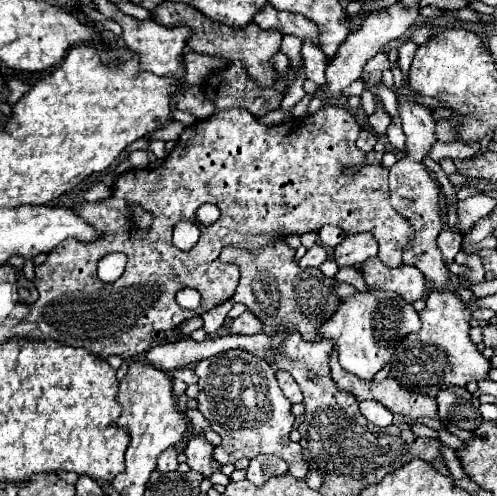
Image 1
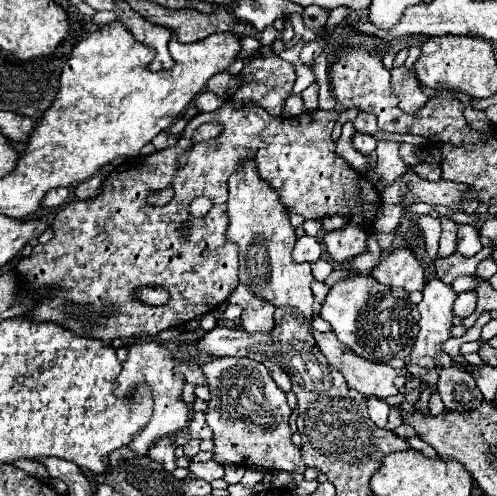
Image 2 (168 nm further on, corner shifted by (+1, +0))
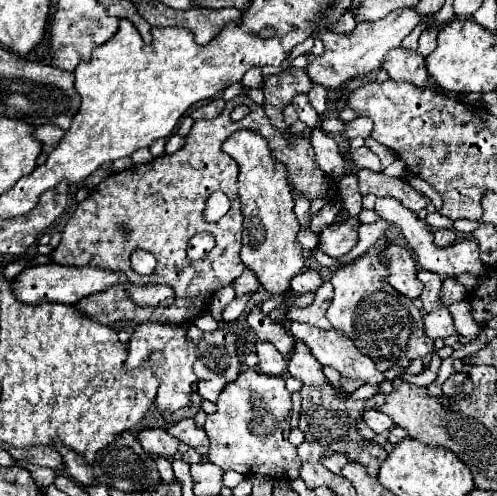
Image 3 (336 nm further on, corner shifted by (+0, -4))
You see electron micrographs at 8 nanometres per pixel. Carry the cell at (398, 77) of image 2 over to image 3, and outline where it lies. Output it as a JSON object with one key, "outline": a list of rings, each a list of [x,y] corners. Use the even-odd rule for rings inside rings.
{"outline":[[[394,48],[388,52],[388,56],[382,60],[382,68],[390,74],[392,80],[410,82],[414,86],[426,88],[428,72],[424,56],[418,52],[410,52],[404,48]]]}

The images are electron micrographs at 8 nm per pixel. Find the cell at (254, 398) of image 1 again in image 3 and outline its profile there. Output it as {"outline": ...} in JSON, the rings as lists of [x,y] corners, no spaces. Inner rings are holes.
{"outline":[[[250,370],[240,372],[238,380],[224,388],[216,406],[216,414],[210,414],[204,424],[210,438],[206,462],[212,462],[222,470],[236,470],[244,476],[252,474],[252,468],[253,474],[280,480],[296,480],[300,476],[296,446],[288,442],[292,400],[280,376],[266,376]]]}

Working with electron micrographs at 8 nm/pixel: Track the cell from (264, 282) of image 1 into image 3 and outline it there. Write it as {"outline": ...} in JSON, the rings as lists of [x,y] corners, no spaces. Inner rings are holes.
{"outline":[[[238,130],[234,132],[230,138],[224,140],[222,150],[226,154],[230,154],[238,168],[240,168],[240,176],[238,176],[238,194],[242,200],[242,214],[244,214],[244,236],[242,236],[242,262],[246,268],[250,268],[256,276],[258,282],[264,286],[266,292],[270,294],[282,294],[290,290],[290,280],[302,272],[304,266],[304,256],[302,256],[302,248],[296,242],[296,234],[300,230],[298,218],[294,214],[294,198],[292,198],[292,188],[288,184],[288,170],[284,164],[278,164],[272,158],[272,150],[266,142],[266,138],[262,138],[258,132],[254,130]]]}

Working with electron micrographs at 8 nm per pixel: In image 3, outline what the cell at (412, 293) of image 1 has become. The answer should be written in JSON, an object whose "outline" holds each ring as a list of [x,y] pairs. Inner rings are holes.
{"outline":[[[388,246],[384,256],[382,256],[388,266],[390,266],[390,276],[388,282],[390,286],[394,286],[400,294],[408,296],[408,298],[418,298],[422,292],[422,284],[420,280],[416,280],[416,262],[410,256],[410,252],[402,246]]]}

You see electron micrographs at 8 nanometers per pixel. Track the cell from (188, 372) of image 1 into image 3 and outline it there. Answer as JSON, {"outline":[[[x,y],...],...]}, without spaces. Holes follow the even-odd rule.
{"outline":[[[192,328],[192,332],[194,332],[192,338],[198,342],[198,356],[194,362],[194,374],[198,376],[198,382],[192,386],[192,390],[210,402],[216,402],[220,392],[224,390],[224,386],[234,382],[242,370],[242,354],[238,348],[238,336],[234,332],[222,330],[222,328],[214,330],[214,332],[200,332],[200,330]]]}

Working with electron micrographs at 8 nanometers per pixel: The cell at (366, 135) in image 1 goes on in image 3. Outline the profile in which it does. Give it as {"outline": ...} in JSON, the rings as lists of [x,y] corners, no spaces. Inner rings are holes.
{"outline":[[[366,146],[362,148],[356,148],[356,150],[350,150],[350,160],[356,168],[368,168],[368,170],[374,170],[374,172],[380,172],[382,166],[380,166],[380,158],[370,152]]]}

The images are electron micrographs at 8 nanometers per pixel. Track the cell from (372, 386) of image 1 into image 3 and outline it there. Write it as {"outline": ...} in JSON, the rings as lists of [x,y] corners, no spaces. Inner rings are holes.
{"outline":[[[290,322],[290,328],[288,328],[288,330],[290,330],[298,340],[302,340],[302,342],[310,348],[312,356],[314,356],[320,364],[328,364],[328,366],[336,368],[342,376],[362,378],[362,380],[366,380],[370,386],[378,386],[380,382],[386,380],[384,374],[376,370],[374,362],[372,362],[368,356],[364,356],[362,352],[358,352],[358,348],[352,344],[352,340],[350,340],[344,332],[334,330],[334,328],[330,328],[330,330],[320,330],[320,328],[316,328],[316,326],[310,326],[310,324],[304,324],[304,322]]]}

